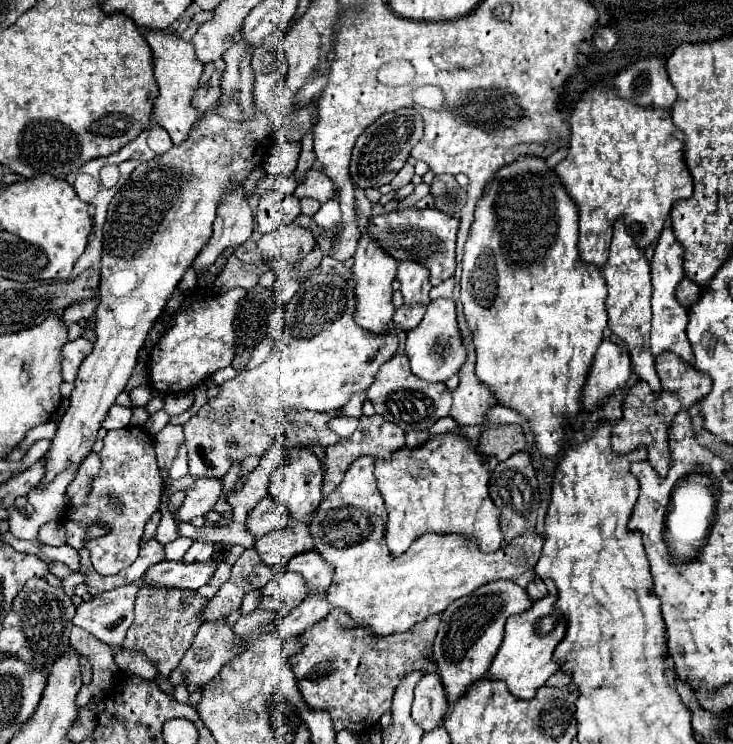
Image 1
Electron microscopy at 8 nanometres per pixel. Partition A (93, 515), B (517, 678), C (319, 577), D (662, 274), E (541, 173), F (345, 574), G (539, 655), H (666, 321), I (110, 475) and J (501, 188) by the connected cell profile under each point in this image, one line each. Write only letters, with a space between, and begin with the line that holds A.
A I
B G
C
D H
E J
F

